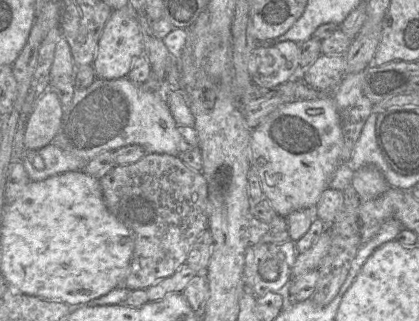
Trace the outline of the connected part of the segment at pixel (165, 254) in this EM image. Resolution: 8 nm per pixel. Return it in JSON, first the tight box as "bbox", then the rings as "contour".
{"bbox":[99,153,209,289],"contour":[[[151,153],[135,163],[116,165],[99,182],[107,209],[129,229],[134,239],[128,274],[118,287],[147,289],[186,263],[193,243],[209,227],[208,186],[202,172],[190,169],[177,155]]]}

